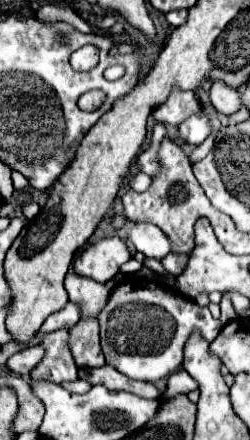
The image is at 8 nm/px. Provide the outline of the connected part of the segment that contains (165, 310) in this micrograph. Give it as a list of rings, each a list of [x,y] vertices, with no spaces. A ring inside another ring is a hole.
[[[139,278],[121,282],[97,318],[107,364],[131,380],[143,382],[157,382],[179,370],[185,342],[193,332],[199,332],[207,342],[213,342],[223,328],[223,324],[211,316],[209,308],[197,306],[193,300],[179,296],[179,292],[161,282]]]

